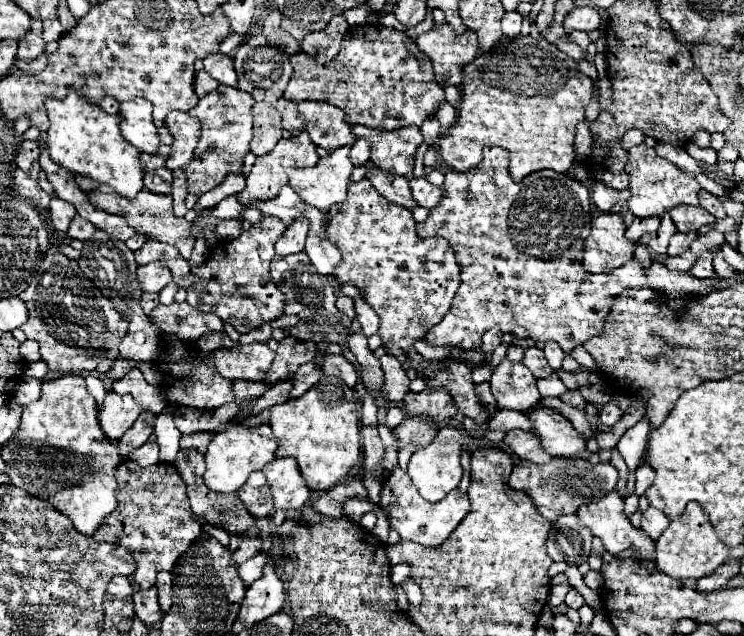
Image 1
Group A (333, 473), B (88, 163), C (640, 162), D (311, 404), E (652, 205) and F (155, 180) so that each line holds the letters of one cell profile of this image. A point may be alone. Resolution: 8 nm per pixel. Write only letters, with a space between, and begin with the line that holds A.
A D
B
C E
F

